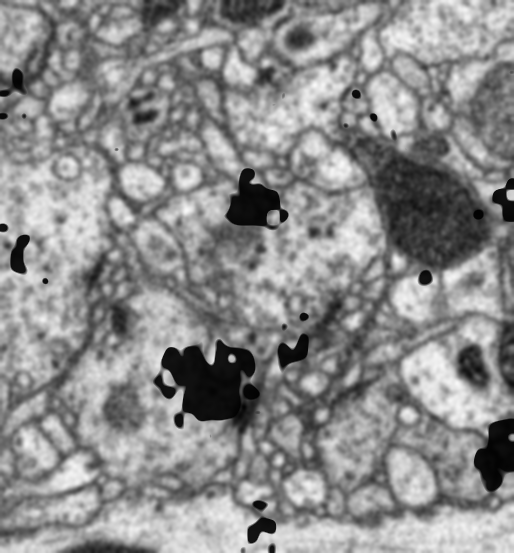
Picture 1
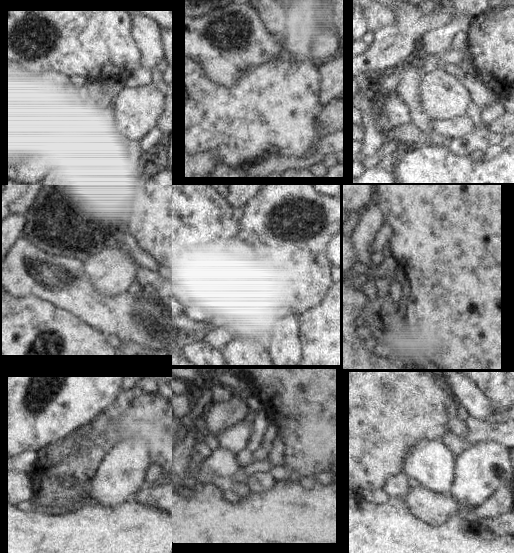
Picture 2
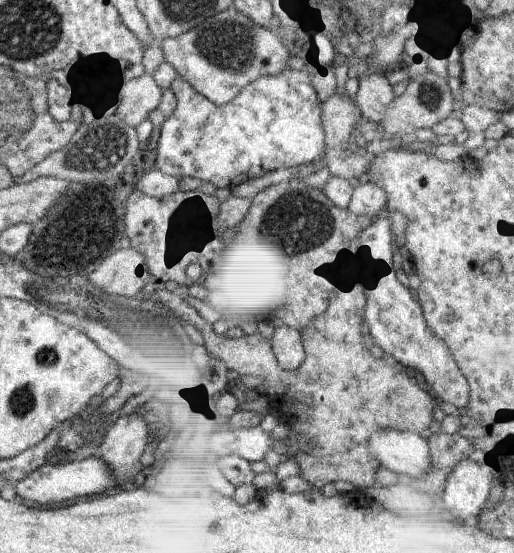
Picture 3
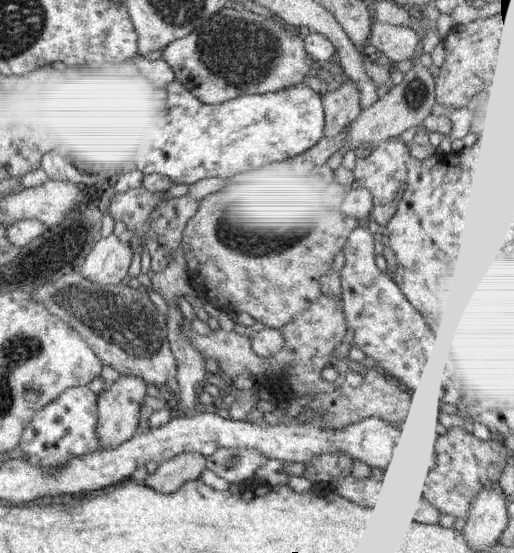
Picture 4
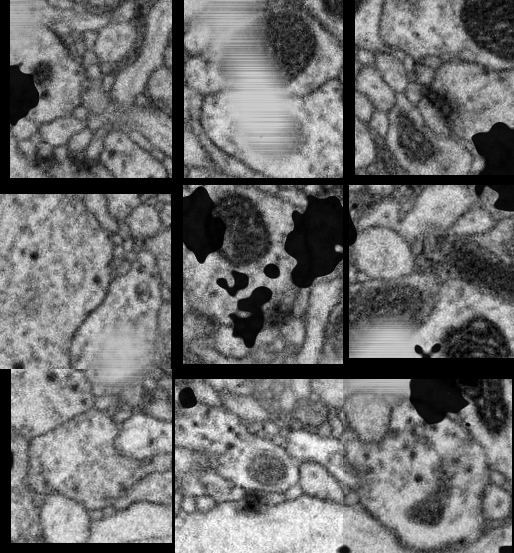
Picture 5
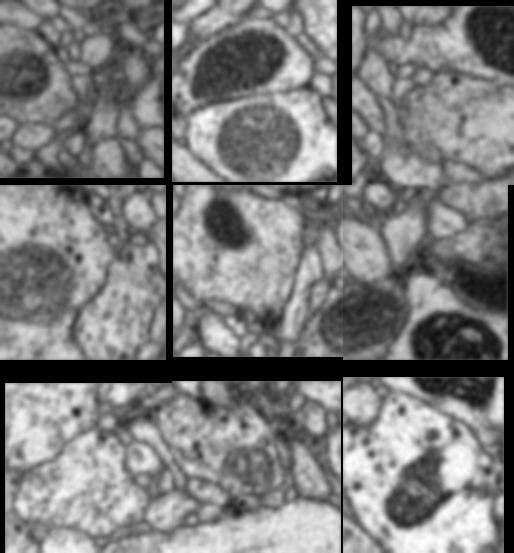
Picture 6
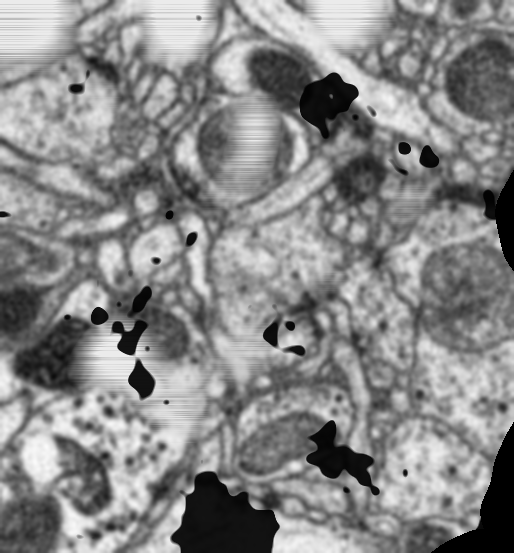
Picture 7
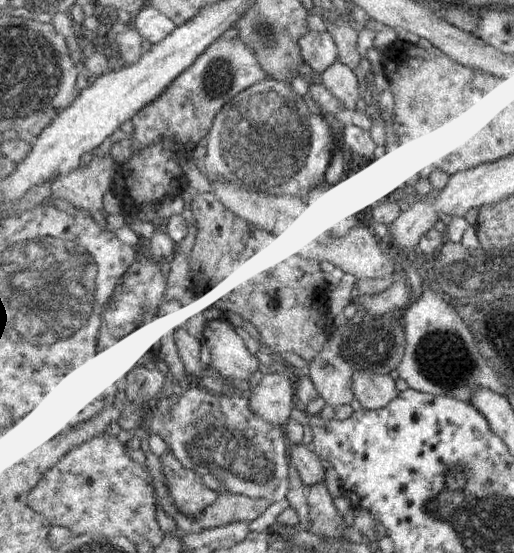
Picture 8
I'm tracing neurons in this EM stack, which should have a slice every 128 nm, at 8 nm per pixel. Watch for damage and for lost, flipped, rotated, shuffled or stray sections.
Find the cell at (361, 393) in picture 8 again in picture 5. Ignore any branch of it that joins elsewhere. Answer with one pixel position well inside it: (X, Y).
(369, 414)

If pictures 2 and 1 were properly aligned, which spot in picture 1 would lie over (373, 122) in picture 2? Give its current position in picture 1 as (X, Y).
(150, 124)

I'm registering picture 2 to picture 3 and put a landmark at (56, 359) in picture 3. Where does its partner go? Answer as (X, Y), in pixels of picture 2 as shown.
(57, 345)

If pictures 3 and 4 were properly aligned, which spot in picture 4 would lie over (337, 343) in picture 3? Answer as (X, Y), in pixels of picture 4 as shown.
(320, 338)

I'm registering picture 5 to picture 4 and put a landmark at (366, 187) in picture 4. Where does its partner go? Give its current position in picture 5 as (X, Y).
(138, 199)

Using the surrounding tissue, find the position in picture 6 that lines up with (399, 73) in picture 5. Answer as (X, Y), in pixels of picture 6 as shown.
(395, 89)

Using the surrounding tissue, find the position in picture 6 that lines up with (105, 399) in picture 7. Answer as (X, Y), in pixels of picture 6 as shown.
(397, 407)

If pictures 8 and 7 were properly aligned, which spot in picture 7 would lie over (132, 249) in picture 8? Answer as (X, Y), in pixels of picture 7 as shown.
(378, 253)

